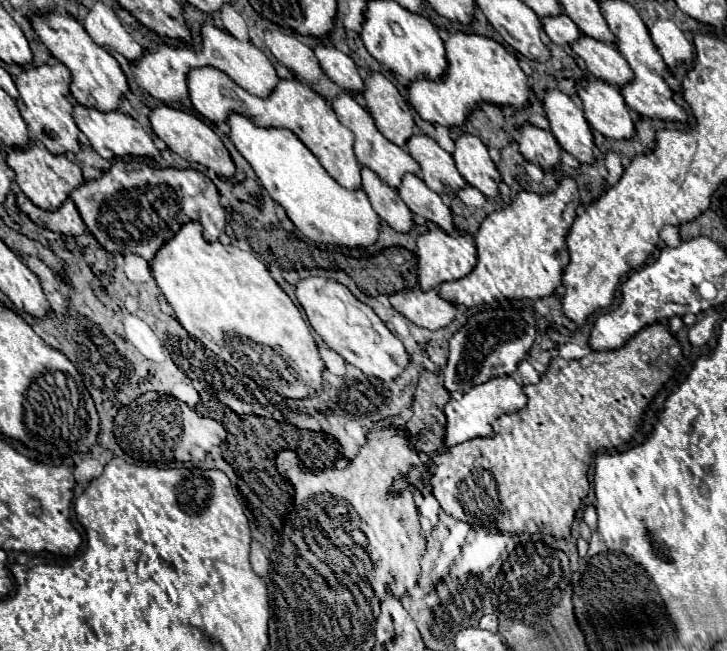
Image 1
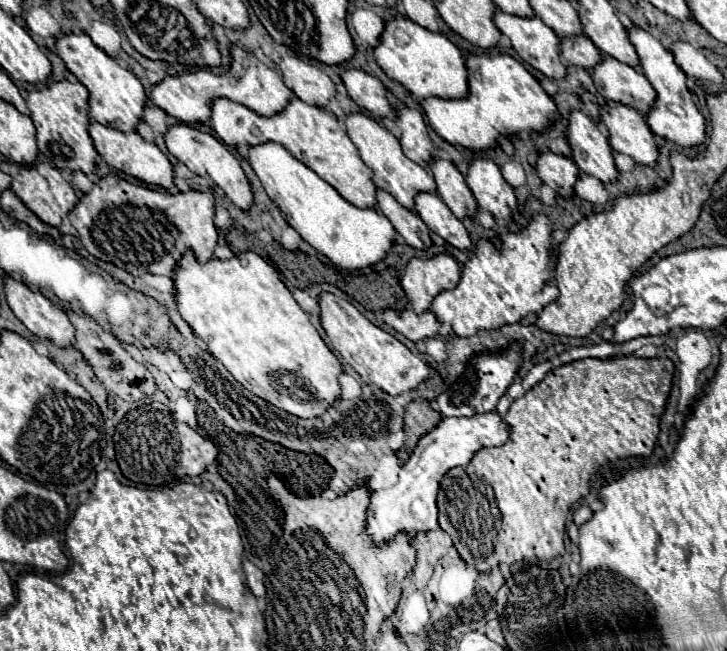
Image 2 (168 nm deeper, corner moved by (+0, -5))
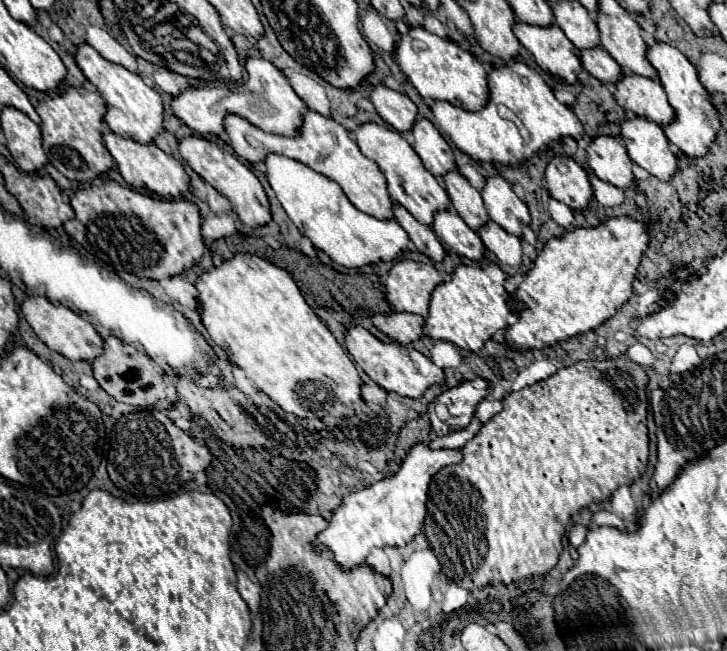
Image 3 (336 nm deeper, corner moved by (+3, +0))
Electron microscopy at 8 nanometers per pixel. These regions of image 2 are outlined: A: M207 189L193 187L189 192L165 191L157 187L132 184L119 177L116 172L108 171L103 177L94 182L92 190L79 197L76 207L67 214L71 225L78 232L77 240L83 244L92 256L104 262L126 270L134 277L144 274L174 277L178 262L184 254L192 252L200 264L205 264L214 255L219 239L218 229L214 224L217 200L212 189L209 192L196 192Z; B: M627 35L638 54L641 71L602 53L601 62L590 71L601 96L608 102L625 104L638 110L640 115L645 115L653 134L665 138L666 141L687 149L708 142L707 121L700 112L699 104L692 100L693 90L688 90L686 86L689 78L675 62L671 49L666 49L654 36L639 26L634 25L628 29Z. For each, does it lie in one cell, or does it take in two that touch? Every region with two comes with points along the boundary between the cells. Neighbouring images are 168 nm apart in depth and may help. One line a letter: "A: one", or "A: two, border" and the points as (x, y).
A: one
B: two, border (641, 70), (655, 93), (653, 103), (646, 111), (646, 115)

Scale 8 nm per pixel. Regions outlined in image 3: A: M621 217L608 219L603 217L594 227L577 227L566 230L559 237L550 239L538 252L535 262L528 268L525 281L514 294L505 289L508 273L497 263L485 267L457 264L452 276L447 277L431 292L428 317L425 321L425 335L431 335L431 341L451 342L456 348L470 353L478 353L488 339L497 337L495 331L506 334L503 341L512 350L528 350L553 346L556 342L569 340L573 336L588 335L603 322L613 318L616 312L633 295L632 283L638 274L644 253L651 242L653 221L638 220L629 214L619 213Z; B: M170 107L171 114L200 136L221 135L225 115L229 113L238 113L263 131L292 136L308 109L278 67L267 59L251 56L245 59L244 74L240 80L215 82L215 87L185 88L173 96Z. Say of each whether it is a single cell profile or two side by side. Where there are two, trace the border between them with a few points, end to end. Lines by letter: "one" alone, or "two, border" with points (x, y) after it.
A: two, border (514, 294), (513, 297), (521, 300), (526, 307), (518, 315), (518, 319), (504, 331)
B: one

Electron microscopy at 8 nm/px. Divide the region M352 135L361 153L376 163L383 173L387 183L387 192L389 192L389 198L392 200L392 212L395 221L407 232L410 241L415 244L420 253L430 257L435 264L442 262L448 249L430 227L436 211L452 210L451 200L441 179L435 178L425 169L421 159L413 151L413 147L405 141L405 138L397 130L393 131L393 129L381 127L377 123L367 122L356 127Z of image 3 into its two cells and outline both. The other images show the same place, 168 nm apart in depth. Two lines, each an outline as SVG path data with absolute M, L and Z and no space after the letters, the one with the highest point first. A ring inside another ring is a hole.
M363 123L352 133L361 153L376 163L387 183L387 192L392 202L401 204L419 223L431 225L434 213L441 209L452 210L451 200L445 191L441 179L435 178L423 166L423 162L413 151L413 147L399 131L381 127L377 123Z
M392 202L392 212L395 221L407 232L410 241L415 244L415 247L417 247L420 253L430 257L435 264L444 260L448 249L442 244L442 241L437 238L436 233L434 233L430 225L419 223L419 221L399 203Z

